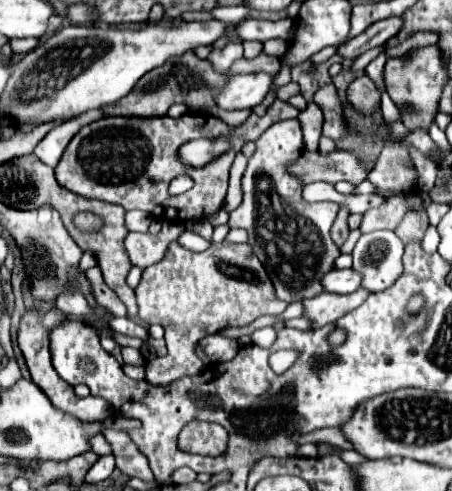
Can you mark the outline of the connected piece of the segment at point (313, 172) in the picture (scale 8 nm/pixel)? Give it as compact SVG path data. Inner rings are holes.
M304 152L296 162L290 164L290 172L298 174L304 184L316 182L316 180L348 180L352 184L360 184L366 176L364 164L358 162L358 158L350 152L332 152L330 156L322 156L320 152Z

